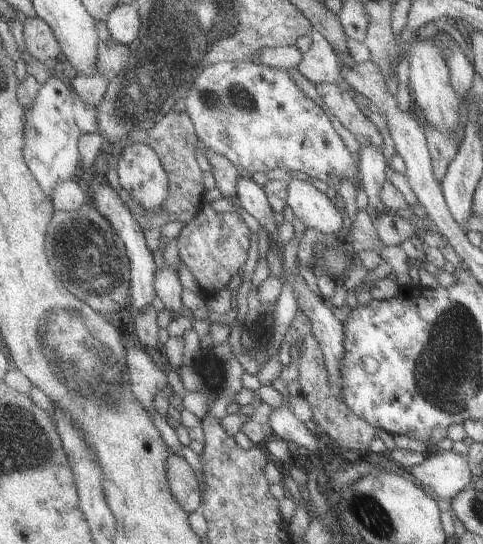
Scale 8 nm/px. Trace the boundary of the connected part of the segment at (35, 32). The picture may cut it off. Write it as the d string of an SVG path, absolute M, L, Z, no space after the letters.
M31 17L24 22L24 34L20 40L28 51L43 62L58 59L62 54L62 42L59 42L54 27L44 18Z

